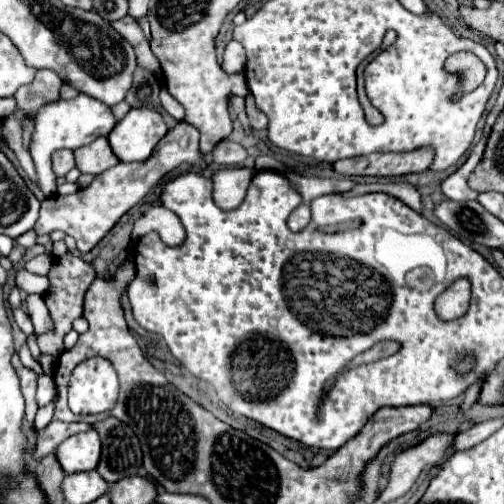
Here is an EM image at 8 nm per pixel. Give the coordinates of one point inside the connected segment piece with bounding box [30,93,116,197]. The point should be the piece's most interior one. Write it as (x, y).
(70, 124)

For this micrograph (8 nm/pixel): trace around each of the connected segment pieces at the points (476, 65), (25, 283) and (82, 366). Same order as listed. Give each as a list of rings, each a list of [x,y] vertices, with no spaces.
[[[454,53],[452,57],[446,59],[444,63],[446,71],[452,73],[452,75],[458,75],[462,81],[460,81],[460,89],[456,91],[456,95],[452,95],[452,101],[460,99],[462,95],[470,93],[472,89],[476,89],[482,81],[484,81],[484,75],[486,75],[486,67],[482,65],[482,61],[472,55],[472,53]]]
[[[26,269],[16,272],[15,282],[16,286],[27,294],[44,295],[50,287],[48,277],[40,277],[40,275],[30,273]]]
[[[92,357],[78,363],[68,385],[68,405],[76,415],[110,411],[118,397],[118,377],[108,359]]]

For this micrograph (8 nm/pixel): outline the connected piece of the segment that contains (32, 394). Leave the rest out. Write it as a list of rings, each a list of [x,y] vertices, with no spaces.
[[[16,352],[12,356],[11,364],[16,369],[18,377],[20,377],[20,387],[22,387],[24,399],[26,399],[26,421],[34,423],[34,415],[38,411],[38,403],[36,403],[36,373],[22,365]]]

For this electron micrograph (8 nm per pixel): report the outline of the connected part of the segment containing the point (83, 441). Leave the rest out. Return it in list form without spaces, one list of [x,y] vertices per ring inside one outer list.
[[[94,429],[72,435],[56,449],[56,455],[66,473],[72,473],[72,469],[78,473],[92,471],[100,461],[100,437]]]

